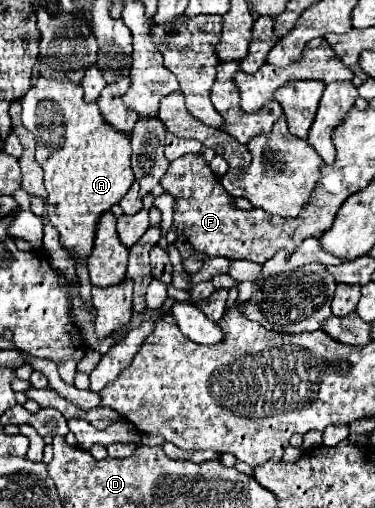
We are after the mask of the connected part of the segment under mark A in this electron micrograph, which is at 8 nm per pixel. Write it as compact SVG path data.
M36 77L32 89L22 97L22 123L36 137L36 161L44 169L44 185L48 189L46 215L48 221L60 231L60 241L66 249L86 259L92 249L94 229L98 215L108 211L114 203L126 195L134 181L130 167L130 137L110 125L96 105L96 101L86 101L82 95L82 85L70 79L50 79Z

